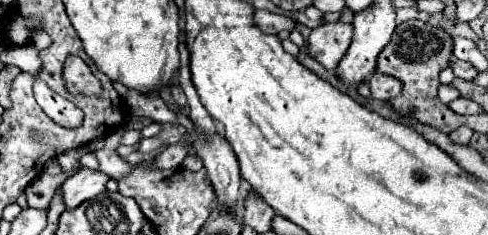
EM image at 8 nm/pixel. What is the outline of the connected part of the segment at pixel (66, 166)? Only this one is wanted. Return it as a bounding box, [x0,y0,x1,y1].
[58,149,88,173]

